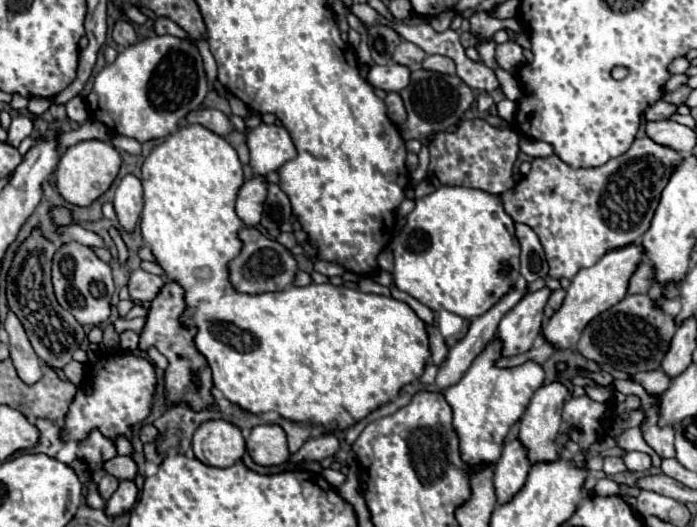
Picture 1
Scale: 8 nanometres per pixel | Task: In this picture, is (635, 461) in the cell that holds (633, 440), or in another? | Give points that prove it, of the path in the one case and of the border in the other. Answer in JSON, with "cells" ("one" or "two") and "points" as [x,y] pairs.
{"cells":"two","points":[[626,453],[629,453],[630,451],[641,451],[641,453],[647,453],[647,455],[651,456],[653,466]]}

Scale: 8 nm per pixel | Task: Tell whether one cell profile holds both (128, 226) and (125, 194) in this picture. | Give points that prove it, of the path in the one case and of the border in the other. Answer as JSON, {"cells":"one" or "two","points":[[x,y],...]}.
{"cells":"one","points":[[134,210]]}

